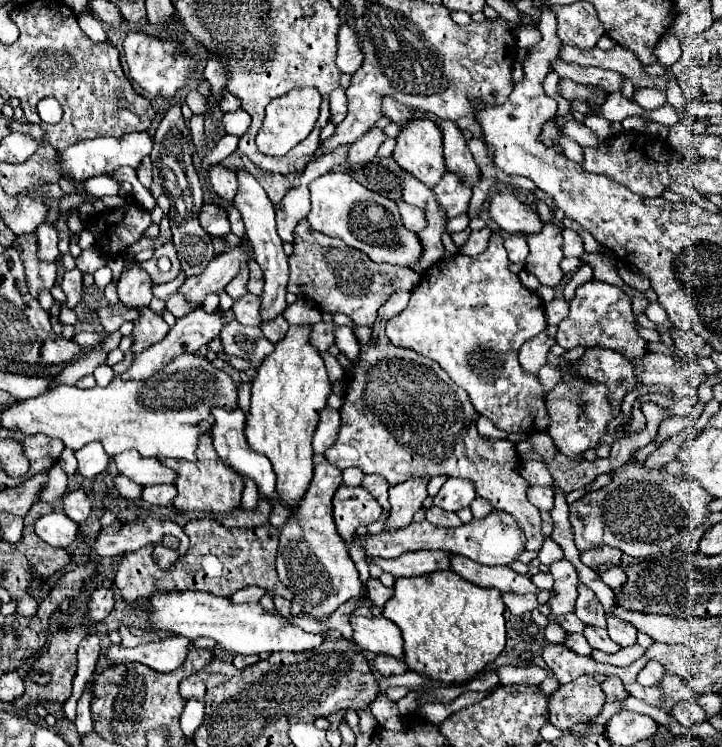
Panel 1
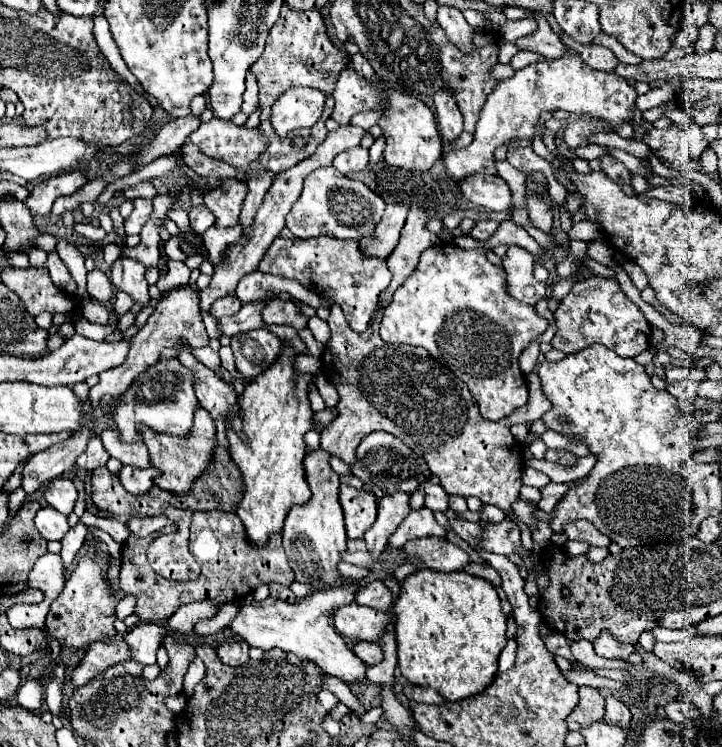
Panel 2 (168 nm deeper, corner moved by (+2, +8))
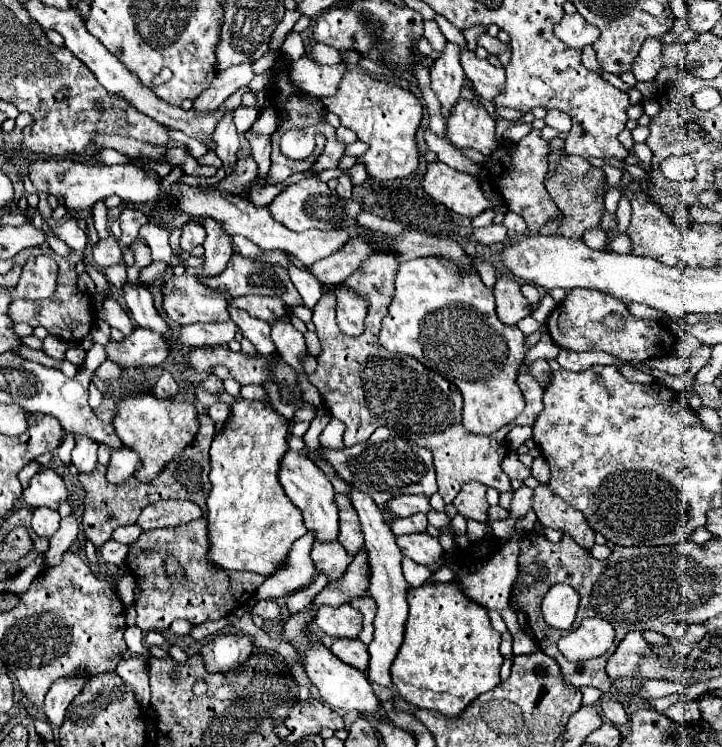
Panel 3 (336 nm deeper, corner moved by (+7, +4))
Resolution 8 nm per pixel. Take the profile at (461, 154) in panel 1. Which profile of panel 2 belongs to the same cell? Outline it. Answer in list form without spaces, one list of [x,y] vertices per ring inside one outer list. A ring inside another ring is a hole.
[[[443,88],[441,92],[433,94],[433,100],[435,100],[437,122],[439,122],[443,140],[453,142],[463,132],[463,116],[461,116],[461,110],[453,96],[453,90]]]

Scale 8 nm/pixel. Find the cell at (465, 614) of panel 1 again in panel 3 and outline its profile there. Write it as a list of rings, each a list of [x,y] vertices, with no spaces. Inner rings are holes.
[[[434,582],[408,590],[410,614],[404,642],[390,674],[400,696],[444,716],[458,716],[474,698],[500,684],[500,634],[492,628],[488,610],[470,600],[458,582]]]

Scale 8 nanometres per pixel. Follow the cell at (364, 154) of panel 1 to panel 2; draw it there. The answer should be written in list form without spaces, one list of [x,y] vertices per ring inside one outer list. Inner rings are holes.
[[[355,146],[351,150],[345,150],[341,154],[337,154],[333,166],[343,174],[343,176],[349,176],[353,172],[361,172],[369,162],[369,154],[367,150],[363,150],[361,146]]]

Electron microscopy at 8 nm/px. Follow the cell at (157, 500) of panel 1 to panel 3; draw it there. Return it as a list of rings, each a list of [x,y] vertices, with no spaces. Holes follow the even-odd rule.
[[[124,446],[116,452],[112,452],[108,472],[106,472],[106,480],[112,484],[122,484],[128,478],[132,478],[136,470],[140,470],[140,460],[136,458],[136,452],[132,452],[130,448]]]

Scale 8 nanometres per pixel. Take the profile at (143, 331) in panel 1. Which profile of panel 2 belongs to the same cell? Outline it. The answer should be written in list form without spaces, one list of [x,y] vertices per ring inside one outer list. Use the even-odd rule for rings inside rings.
[[[121,254],[111,266],[111,282],[117,290],[131,294],[137,302],[143,302],[143,306],[147,306],[149,292],[145,280],[145,266],[139,260]]]

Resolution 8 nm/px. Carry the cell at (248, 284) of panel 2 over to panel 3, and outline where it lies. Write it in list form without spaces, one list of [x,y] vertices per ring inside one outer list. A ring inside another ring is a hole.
[[[232,302],[228,304],[228,312],[230,312],[230,318],[242,330],[242,336],[248,338],[260,354],[272,354],[276,350],[276,346],[270,340],[270,324],[268,322],[254,320],[250,314],[244,314],[244,310],[236,310],[232,306]]]

